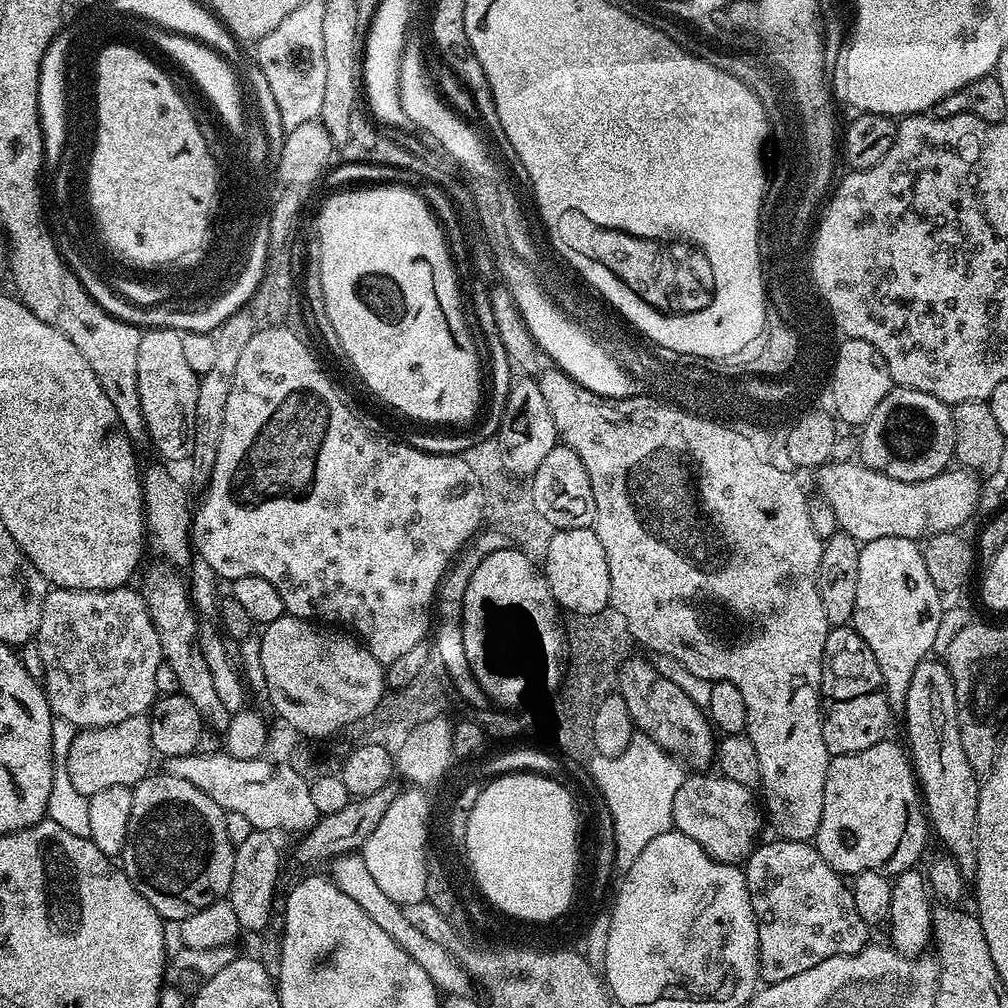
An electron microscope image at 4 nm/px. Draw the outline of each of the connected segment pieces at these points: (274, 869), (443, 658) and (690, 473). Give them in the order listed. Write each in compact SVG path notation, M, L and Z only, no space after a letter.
M253 830L246 842L235 845L234 870L230 878L227 901L245 933L263 933L273 923L272 903L276 900L276 883L280 880L280 848L275 844L273 833Z
M465 552L464 555L459 555L453 561L458 565L458 570L452 570L454 574L447 573L450 580L444 587L444 592L437 592L442 595L442 602L436 602L434 610L436 613L436 625L432 632L432 646L434 654L438 657L437 661L442 666L443 671L448 677L449 685L453 693L460 696L461 700L470 706L476 708L487 705L488 699L484 691L482 691L480 684L476 680L470 670L469 663L466 659L466 648L464 642L464 608L466 589L469 585L469 580L474 576L474 572L478 568L481 558L484 556L483 552Z
M548 366L535 377L538 390L542 390L542 398L546 398L546 407L550 409L550 418L554 418L554 426L559 443L566 445L578 458L582 458L582 466L586 466L586 474L590 474L590 486L594 490L594 506L596 507L595 529L598 542L602 542L602 550L606 550L606 566L610 566L610 606L622 614L628 623L629 637L637 640L644 648L653 648L654 653L676 659L692 674L711 682L725 680L742 693L746 702L746 735L754 742L754 750L758 750L758 766L760 767L760 788L765 800L762 804L768 807L766 820L775 827L773 832L779 839L802 841L807 843L815 839L818 826L822 822L822 802L826 794L826 774L830 759L826 750L826 742L822 738L822 697L820 695L820 679L824 665L824 647L830 631L826 618L826 610L822 610L822 598L818 598L816 575L818 562L822 558L824 541L814 534L810 526L810 514L807 513L806 492L800 489L800 484L788 472L783 472L776 464L760 457L760 452L736 428L710 419L707 424L700 424L703 416L688 420L692 414L680 416L683 408L676 407L673 412L660 412L656 420L648 420L648 424L608 424L604 416L600 416L600 408L592 408L588 400L593 393L584 388L577 380L572 380L560 368Z

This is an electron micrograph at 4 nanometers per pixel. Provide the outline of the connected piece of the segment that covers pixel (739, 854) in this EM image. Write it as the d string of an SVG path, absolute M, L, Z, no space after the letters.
M712 774L689 775L678 788L673 825L675 831L693 838L716 861L736 864L747 859L759 841L760 820L762 824L761 813L760 816L758 814L760 808L751 789L719 774L708 775Z

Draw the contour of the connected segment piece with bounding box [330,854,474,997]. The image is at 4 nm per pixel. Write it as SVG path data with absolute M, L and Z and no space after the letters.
M363 855L338 856L331 861L330 867L332 867L332 872L330 871L332 883L338 885L344 894L354 898L354 902L358 902L358 906L362 906L362 910L366 910L366 914L370 914L370 918L378 922L378 926L382 926L382 930L386 930L386 934L390 934L390 938L394 938L394 942L398 942L398 946L402 946L402 950L406 950L406 954L410 954L410 958L414 958L414 962L418 962L418 966L426 970L426 974L430 974L430 982L434 982L436 989L451 996L473 995L474 981L454 952L452 956L453 949L447 944L434 942L434 938L426 938L426 934L421 934L411 925L404 917L403 907L386 898L386 893L378 887L378 882L374 882L370 870L366 870Z

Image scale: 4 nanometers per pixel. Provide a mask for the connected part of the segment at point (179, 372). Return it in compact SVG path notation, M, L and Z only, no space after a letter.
M150 328L138 342L138 398L142 402L142 418L146 422L148 440L156 447L161 461L187 461L194 450L194 409L198 406L200 377L190 370L182 354L182 338L173 328Z

